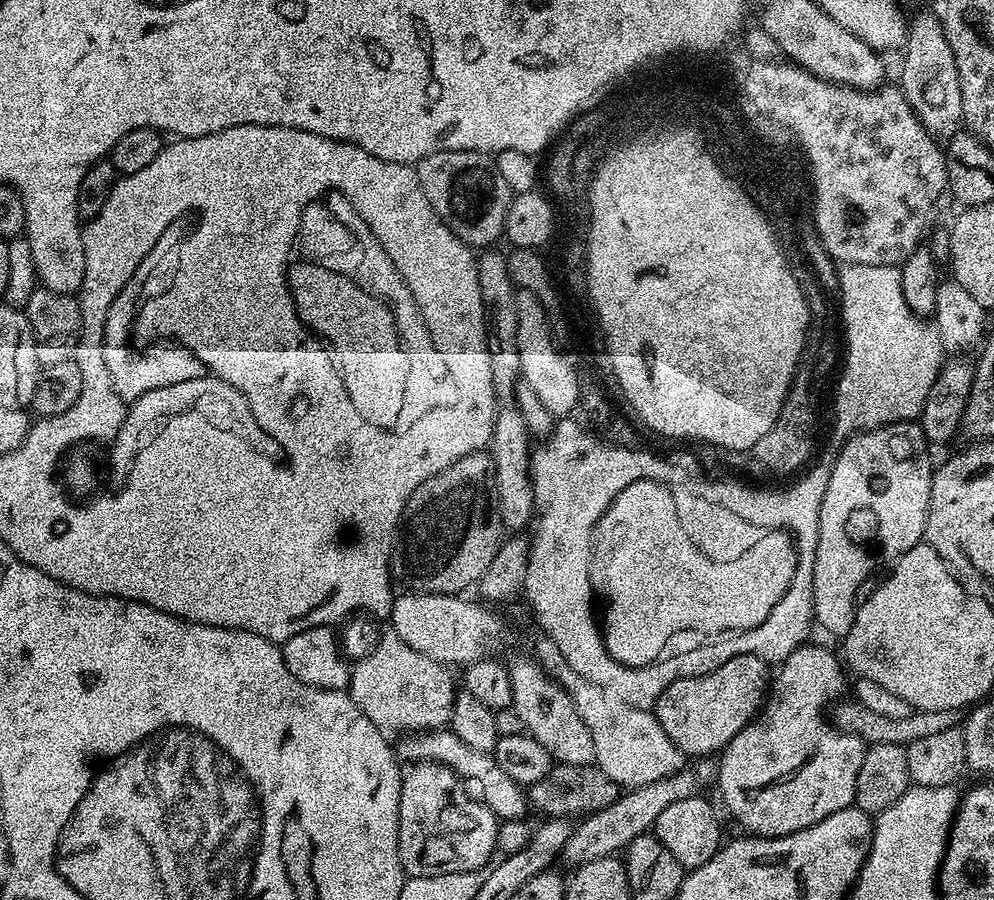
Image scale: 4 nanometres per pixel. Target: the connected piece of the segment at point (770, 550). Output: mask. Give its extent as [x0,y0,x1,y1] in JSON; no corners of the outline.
[590,480,796,666]

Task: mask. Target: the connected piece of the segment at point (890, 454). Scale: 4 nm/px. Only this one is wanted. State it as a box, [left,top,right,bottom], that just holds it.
[814,422,934,638]

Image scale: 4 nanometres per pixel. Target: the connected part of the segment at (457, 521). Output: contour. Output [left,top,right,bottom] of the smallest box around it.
[394,451,506,596]

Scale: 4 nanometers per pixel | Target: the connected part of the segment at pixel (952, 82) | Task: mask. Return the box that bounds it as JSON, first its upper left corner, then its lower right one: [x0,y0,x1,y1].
[898,10,964,138]

